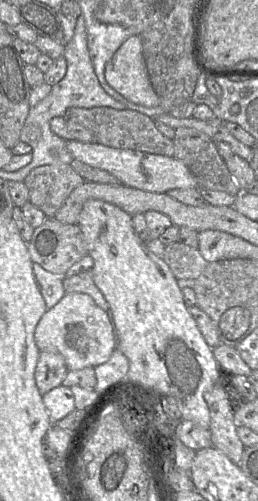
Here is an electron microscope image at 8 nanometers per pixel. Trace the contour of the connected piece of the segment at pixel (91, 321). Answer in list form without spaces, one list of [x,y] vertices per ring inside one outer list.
[[[66,293],[54,307],[47,310],[35,328],[34,339],[40,352],[61,354],[68,371],[101,365],[109,360],[116,348],[115,332],[108,313],[98,307],[91,296],[84,293]]]

